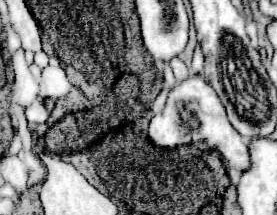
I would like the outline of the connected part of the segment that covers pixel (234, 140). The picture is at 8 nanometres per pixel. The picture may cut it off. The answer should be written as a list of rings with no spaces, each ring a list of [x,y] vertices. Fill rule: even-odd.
[[[192,75],[190,79],[178,83],[170,91],[168,103],[166,103],[164,111],[158,113],[158,115],[154,115],[152,121],[150,121],[148,137],[156,145],[168,147],[168,149],[174,149],[174,147],[186,145],[186,143],[204,141],[212,149],[220,151],[220,155],[224,157],[224,161],[226,161],[226,165],[228,165],[228,169],[230,169],[232,175],[240,175],[250,165],[248,141],[230,125],[230,121],[226,117],[226,111],[224,111],[224,105],[216,97],[216,91],[212,89],[212,85],[208,85],[198,75]]]

